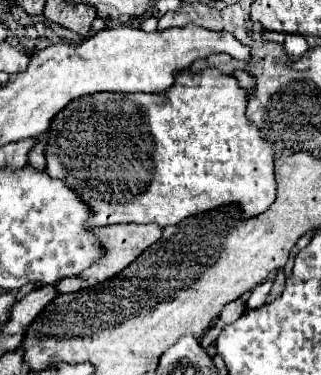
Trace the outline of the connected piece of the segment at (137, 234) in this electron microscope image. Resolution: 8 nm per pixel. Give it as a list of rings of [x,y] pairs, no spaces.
[[[116,224],[116,226],[102,226],[102,228],[94,228],[92,236],[100,242],[102,248],[102,258],[98,262],[94,262],[88,270],[84,270],[78,276],[72,278],[62,278],[58,280],[54,286],[58,292],[78,292],[82,288],[94,286],[98,282],[104,282],[106,278],[112,278],[114,274],[118,274],[120,270],[124,270],[134,258],[138,258],[138,254],[142,254],[142,250],[146,250],[148,246],[152,246],[158,238],[160,238],[162,230],[154,224]]]

